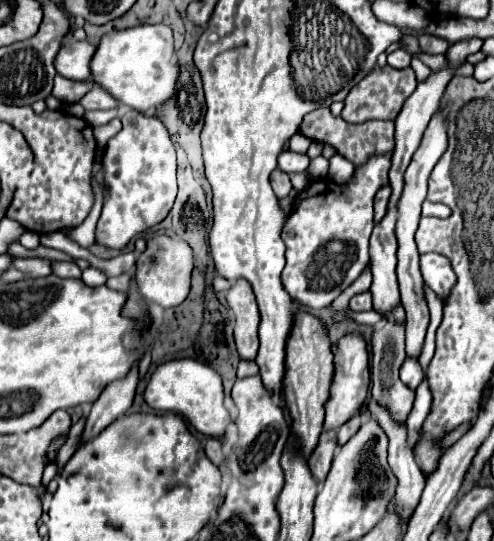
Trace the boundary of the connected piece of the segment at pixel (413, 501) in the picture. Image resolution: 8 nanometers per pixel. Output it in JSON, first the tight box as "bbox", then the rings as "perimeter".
{"bbox":[368,400,426,522],"perimeter":[[[368,400],[368,408],[370,408],[370,412],[374,412],[378,424],[382,426],[382,430],[386,432],[386,436],[388,436],[388,440],[390,440],[390,446],[388,446],[388,464],[390,464],[390,468],[392,468],[396,480],[398,480],[394,498],[392,498],[392,502],[388,504],[388,512],[396,514],[402,522],[408,522],[408,520],[410,520],[410,514],[414,512],[414,508],[416,508],[416,504],[418,504],[418,500],[420,500],[420,496],[422,496],[426,478],[424,478],[424,474],[420,472],[420,468],[418,468],[418,464],[416,464],[416,460],[414,460],[412,450],[406,448],[406,426],[394,422],[394,420],[390,418],[388,410],[380,408],[374,400]]]}

